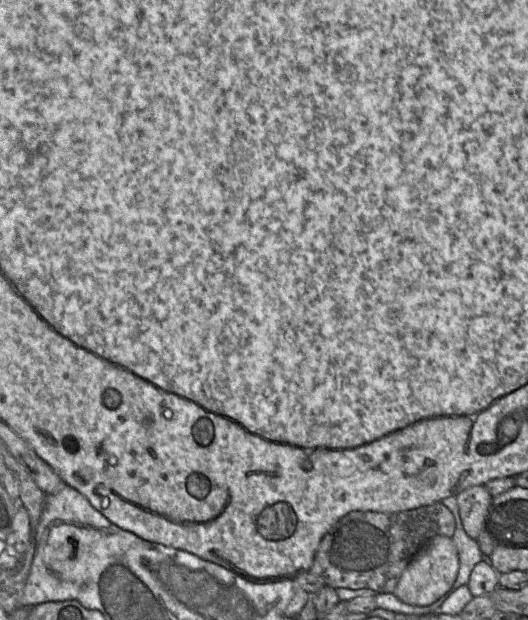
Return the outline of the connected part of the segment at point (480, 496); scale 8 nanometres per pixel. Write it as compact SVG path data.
M483 485L469 487L455 497L466 534L477 540L483 529L493 497Z

